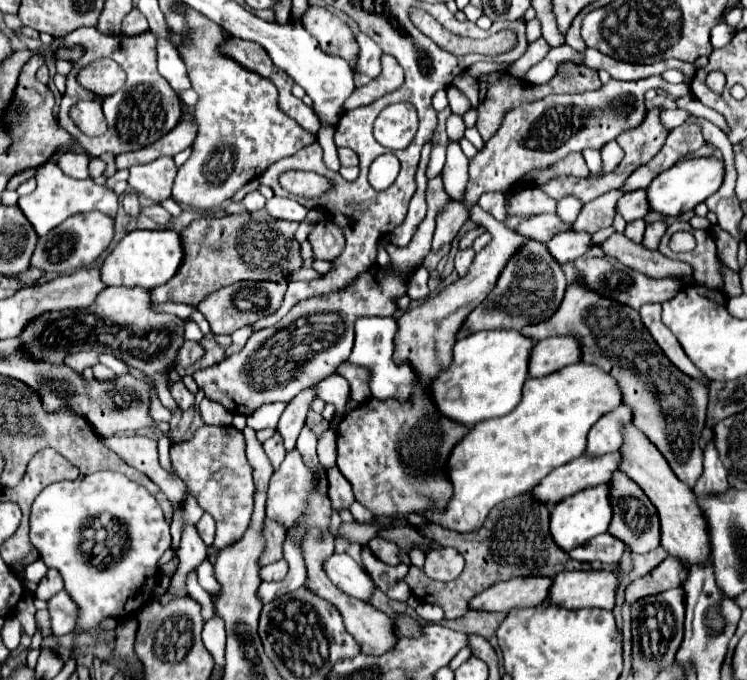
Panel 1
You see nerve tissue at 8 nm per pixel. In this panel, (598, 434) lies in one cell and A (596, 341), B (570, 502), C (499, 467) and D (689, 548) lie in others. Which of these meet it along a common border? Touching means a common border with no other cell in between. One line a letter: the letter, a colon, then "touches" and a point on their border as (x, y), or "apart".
A: touches (631, 410)
B: apart
C: touches (595, 423)
D: touches (623, 435)

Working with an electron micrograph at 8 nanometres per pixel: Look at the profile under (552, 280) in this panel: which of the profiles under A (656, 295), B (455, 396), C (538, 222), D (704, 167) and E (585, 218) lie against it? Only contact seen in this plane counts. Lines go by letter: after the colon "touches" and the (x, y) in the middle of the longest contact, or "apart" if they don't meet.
A: touches (564, 273)
B: touches (489, 329)
C: touches (538, 240)
D: apart
E: apart

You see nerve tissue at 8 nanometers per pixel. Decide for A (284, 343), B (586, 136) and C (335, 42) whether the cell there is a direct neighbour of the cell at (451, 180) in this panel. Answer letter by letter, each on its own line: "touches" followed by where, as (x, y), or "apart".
A: touches (443, 186)
B: touches (465, 185)
C: apart

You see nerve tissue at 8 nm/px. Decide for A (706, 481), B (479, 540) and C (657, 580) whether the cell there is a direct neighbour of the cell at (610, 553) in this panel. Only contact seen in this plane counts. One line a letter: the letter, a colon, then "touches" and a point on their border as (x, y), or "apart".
A: apart
B: touches (577, 559)
C: apart

